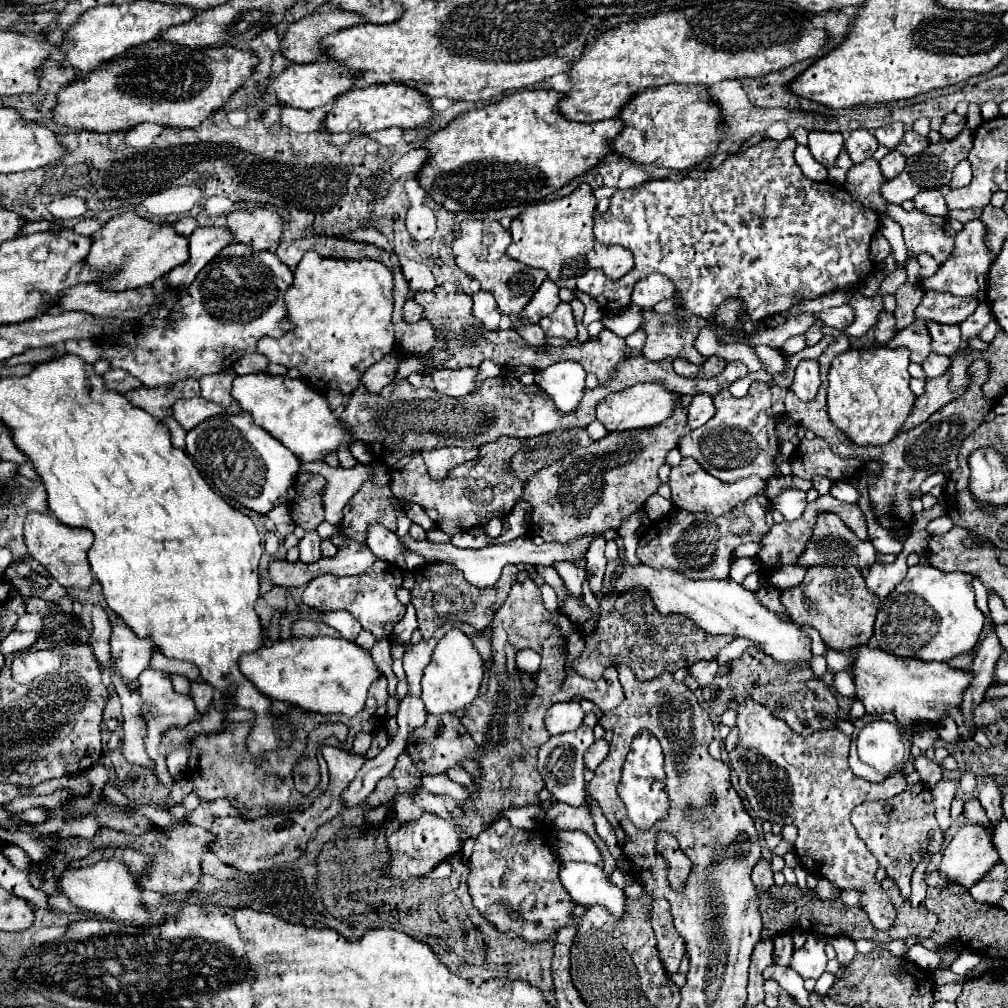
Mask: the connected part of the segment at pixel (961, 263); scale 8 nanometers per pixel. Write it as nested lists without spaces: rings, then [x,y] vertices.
[[[972,220],[972,222],[964,224],[964,228],[956,236],[956,256],[948,258],[948,262],[942,264],[932,277],[922,280],[922,288],[934,290],[934,292],[948,292],[954,296],[972,296],[978,302],[986,302],[986,294],[976,284],[976,276],[982,270],[988,270],[992,266],[992,258],[986,248],[984,234],[986,234],[986,228],[980,220]]]

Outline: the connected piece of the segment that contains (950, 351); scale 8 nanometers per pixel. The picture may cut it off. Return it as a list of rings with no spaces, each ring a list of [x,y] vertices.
[[[928,322],[928,330],[932,336],[932,352],[934,354],[942,354],[952,358],[958,348],[960,348],[960,328],[954,326],[946,326],[946,324],[936,324],[936,322]]]

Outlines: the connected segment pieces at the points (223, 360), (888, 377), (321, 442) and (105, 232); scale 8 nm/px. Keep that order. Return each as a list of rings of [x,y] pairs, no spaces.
[[[230,244],[212,260],[208,266],[204,266],[202,272],[198,272],[196,280],[186,290],[172,290],[168,296],[164,296],[164,304],[160,308],[152,308],[144,320],[140,320],[138,334],[124,334],[116,336],[116,340],[102,340],[102,358],[110,360],[112,368],[122,368],[130,372],[134,378],[138,378],[148,388],[168,386],[176,384],[186,378],[200,380],[206,374],[222,372],[234,362],[250,352],[256,352],[256,344],[260,338],[280,338],[286,332],[292,330],[292,322],[288,320],[284,294],[294,282],[294,272],[278,260],[268,250],[254,250],[248,244]]]
[[[866,346],[850,348],[832,360],[828,372],[828,414],[830,420],[858,446],[888,444],[902,428],[916,400],[908,388],[908,348]]]
[[[266,372],[236,376],[232,382],[232,398],[240,408],[252,414],[254,422],[278,438],[286,448],[290,448],[302,462],[312,462],[324,458],[326,452],[336,450],[340,442],[352,440],[350,432],[334,418],[328,408],[326,398],[312,390],[304,380],[292,380],[288,376],[272,376]]]
[[[126,212],[126,214],[110,218],[96,234],[100,234],[100,238],[92,242],[88,264],[92,264],[92,268],[108,268],[108,264],[120,264],[120,276],[116,276],[116,280],[104,280],[104,284],[112,284],[112,288],[138,288],[140,284],[152,284],[156,278],[166,276],[172,268],[186,264],[190,256],[188,238],[180,236],[170,222],[150,222],[150,220],[140,218],[134,212]]]

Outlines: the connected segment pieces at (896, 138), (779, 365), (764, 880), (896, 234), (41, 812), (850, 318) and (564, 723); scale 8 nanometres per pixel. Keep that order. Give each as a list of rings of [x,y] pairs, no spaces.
[[[900,122],[888,124],[888,126],[884,126],[884,128],[878,128],[878,130],[874,132],[874,136],[876,136],[878,144],[894,150],[896,144],[898,144],[898,142],[902,140],[902,136],[904,136],[904,124],[900,124]]]
[[[756,346],[754,352],[756,352],[756,356],[760,358],[760,362],[764,364],[766,372],[770,372],[770,374],[780,374],[780,372],[784,372],[786,366],[784,366],[784,356],[782,356],[780,350],[774,350],[774,348],[770,348],[770,346]]]
[[[760,860],[756,864],[756,868],[752,870],[752,882],[754,882],[756,890],[770,892],[770,888],[774,886],[774,878],[772,878],[772,870],[770,870],[770,862],[768,860]]]
[[[882,218],[882,228],[880,228],[880,232],[882,232],[882,236],[890,242],[892,254],[894,254],[894,258],[896,258],[896,264],[902,266],[902,264],[904,264],[904,254],[906,254],[906,250],[904,250],[904,238],[902,238],[900,226],[898,226],[896,222],[888,220],[888,218]]]
[[[32,808],[28,812],[18,814],[18,820],[22,820],[22,824],[42,824],[46,818],[46,808]]]
[[[842,304],[838,308],[828,308],[824,312],[820,312],[818,316],[826,326],[832,326],[836,330],[844,330],[854,322],[854,310],[850,304]]]
[[[558,702],[546,712],[546,730],[550,736],[572,732],[582,724],[584,712],[578,702]]]

